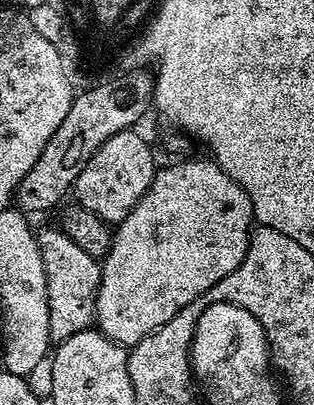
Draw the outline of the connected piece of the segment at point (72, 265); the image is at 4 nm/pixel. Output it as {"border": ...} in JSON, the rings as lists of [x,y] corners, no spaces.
{"border":[[[61,228],[39,230],[37,237],[47,277],[49,332],[52,343],[58,344],[92,325],[101,280],[101,262],[89,256],[89,252],[84,252],[78,244],[73,244]]]}

